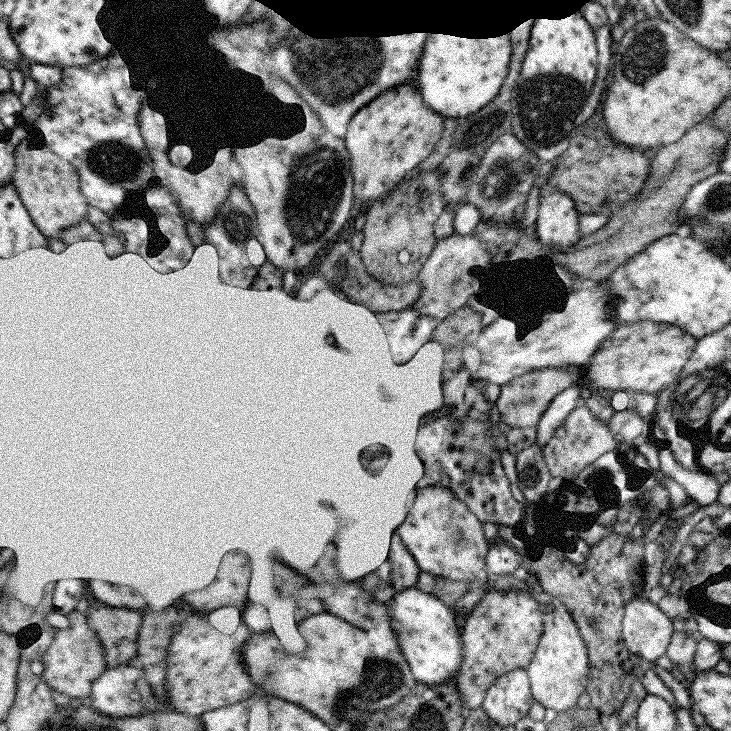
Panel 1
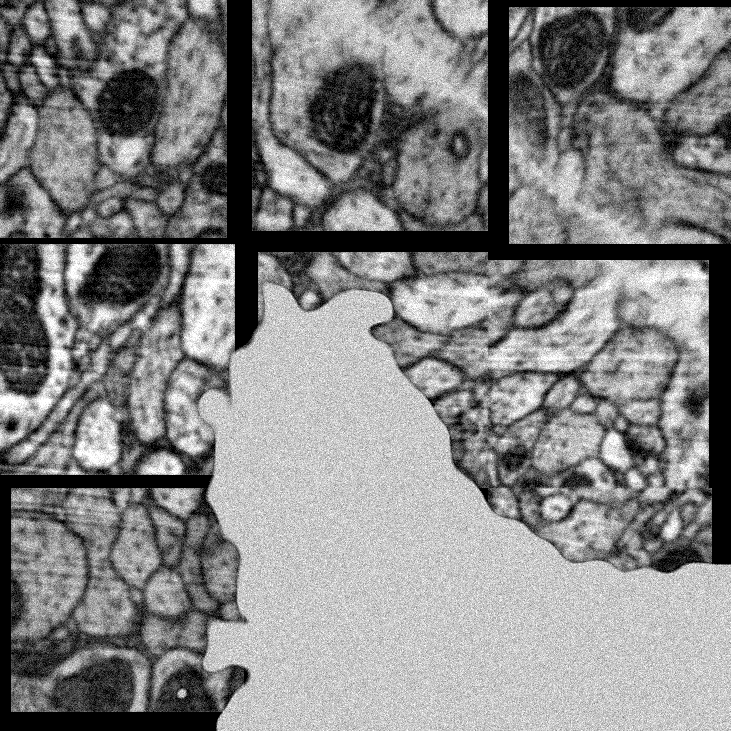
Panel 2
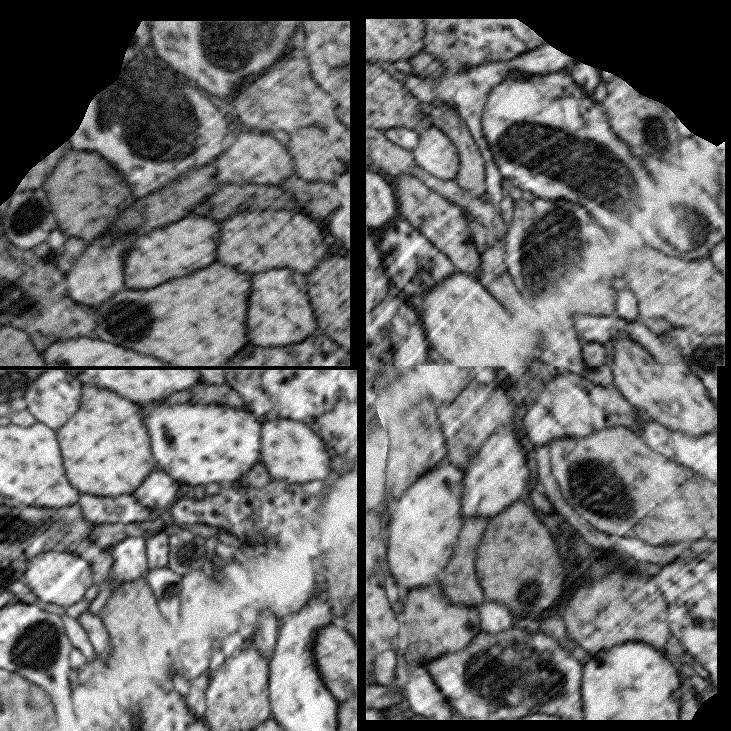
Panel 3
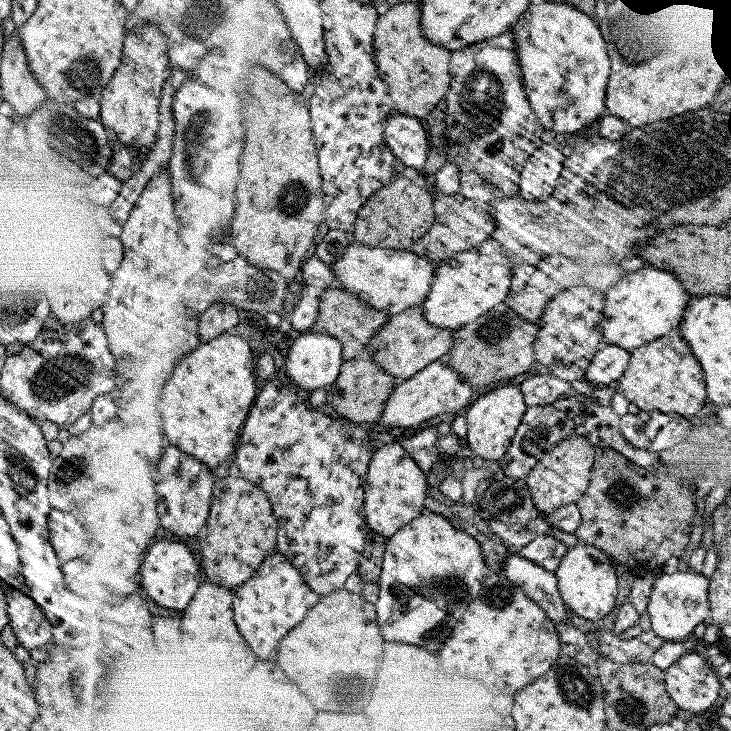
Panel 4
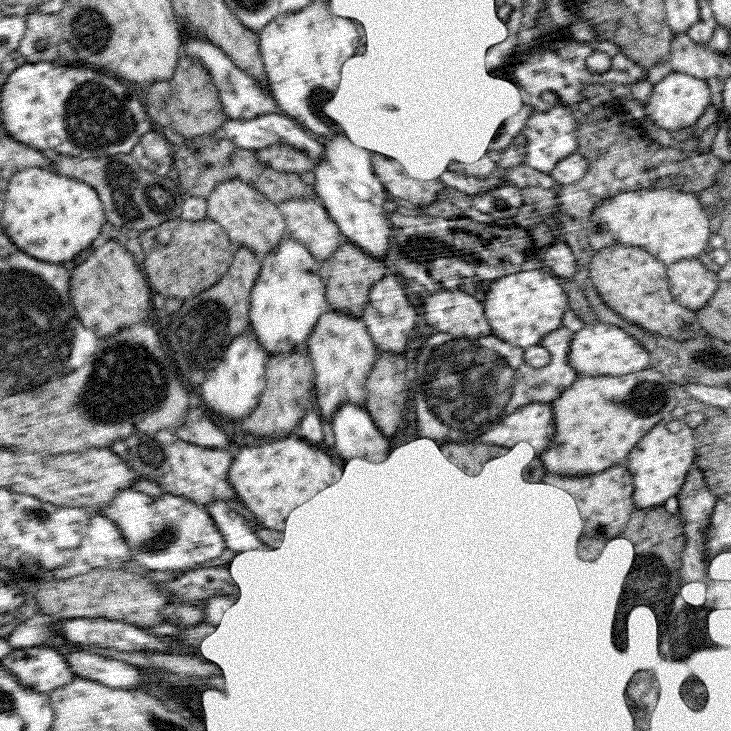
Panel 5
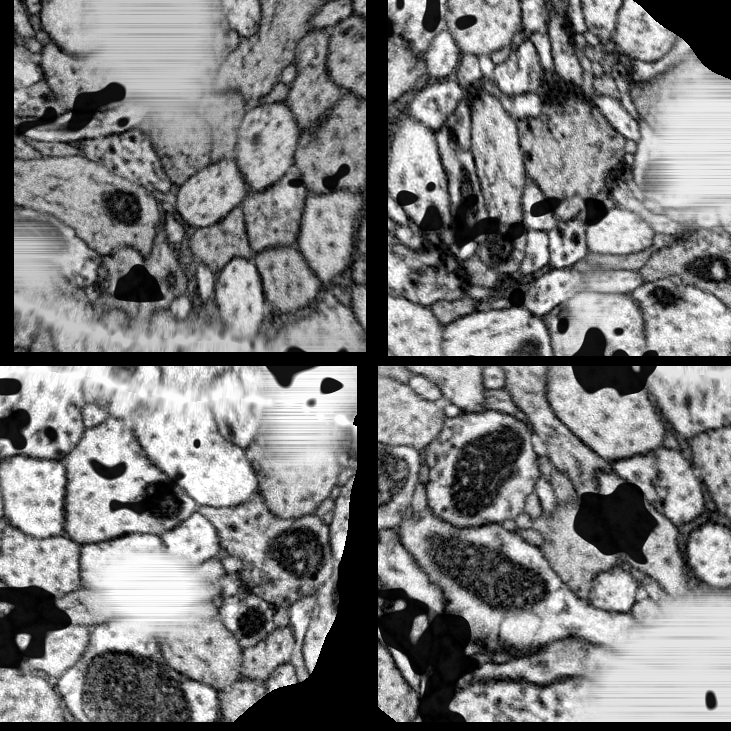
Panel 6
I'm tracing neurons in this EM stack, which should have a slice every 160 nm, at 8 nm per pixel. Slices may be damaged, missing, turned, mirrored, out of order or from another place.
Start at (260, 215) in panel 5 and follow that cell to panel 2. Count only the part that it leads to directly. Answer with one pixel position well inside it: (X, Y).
(527, 237)

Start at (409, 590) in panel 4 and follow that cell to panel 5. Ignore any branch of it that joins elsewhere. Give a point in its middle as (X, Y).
(523, 308)

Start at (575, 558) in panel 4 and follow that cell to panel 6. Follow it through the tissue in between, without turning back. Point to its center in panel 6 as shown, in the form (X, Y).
(621, 231)

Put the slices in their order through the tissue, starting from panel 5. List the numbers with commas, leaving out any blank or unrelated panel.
5, 1, 2, 3, 6, 4

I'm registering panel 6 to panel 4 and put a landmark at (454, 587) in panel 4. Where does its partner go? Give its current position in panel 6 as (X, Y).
(536, 340)

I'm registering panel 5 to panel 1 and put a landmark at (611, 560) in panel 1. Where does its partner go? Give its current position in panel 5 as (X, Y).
(583, 133)

